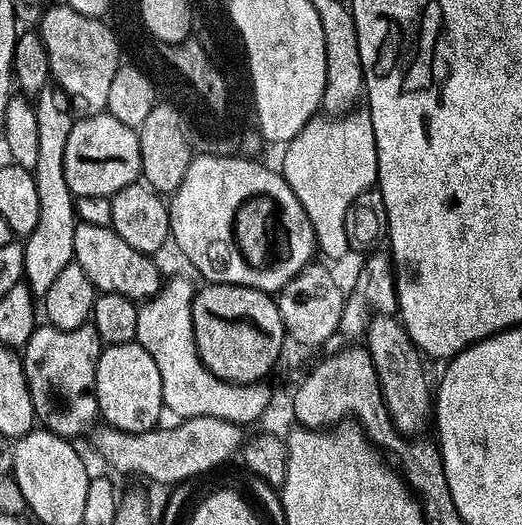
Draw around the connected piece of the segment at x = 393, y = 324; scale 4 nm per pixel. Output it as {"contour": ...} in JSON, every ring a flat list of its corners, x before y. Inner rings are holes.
{"contour":[[381,313,367,321,364,345,372,356,382,399,388,408,395,431,407,436,418,436,432,422,432,382,426,379,426,370,422,367,423,355,406,335,401,321,393,313]]}

